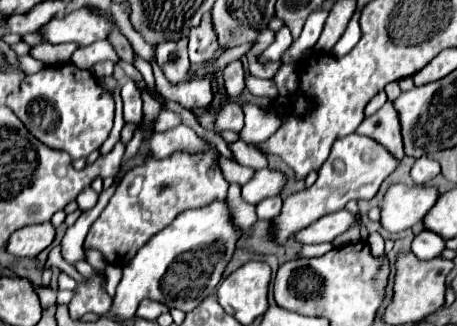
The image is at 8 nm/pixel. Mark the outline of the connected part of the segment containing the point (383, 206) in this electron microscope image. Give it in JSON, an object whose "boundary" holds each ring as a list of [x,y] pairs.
{"boundary":[[[394,183],[388,187],[380,203],[380,225],[390,233],[400,233],[420,223],[422,217],[436,203],[438,191],[434,187],[418,187]]]}

